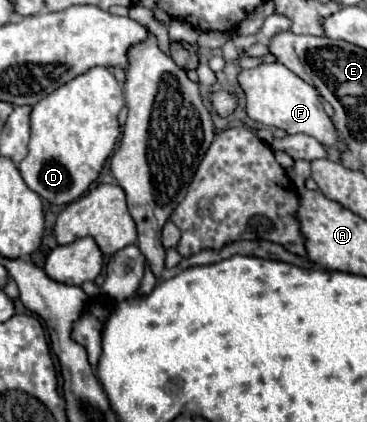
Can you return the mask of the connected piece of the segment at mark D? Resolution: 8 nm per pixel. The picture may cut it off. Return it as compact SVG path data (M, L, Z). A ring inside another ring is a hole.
M95 66L85 74L75 76L71 82L59 86L41 102L37 102L31 110L31 140L29 154L17 166L27 186L37 192L41 198L51 204L63 206L77 200L93 180L97 180L103 162L113 154L117 138L119 138L119 122L117 116L123 108L123 86L115 80L113 72L103 66Z

